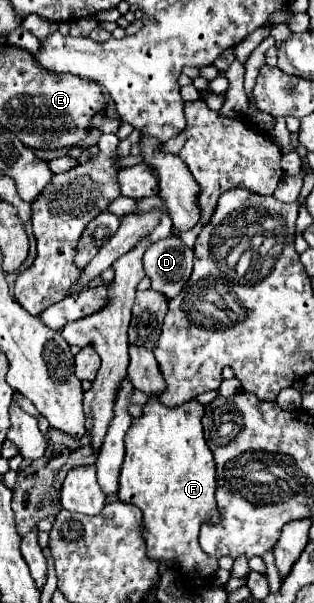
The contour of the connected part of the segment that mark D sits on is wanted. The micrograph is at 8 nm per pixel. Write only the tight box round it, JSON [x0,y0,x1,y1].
[142,233,194,299]

